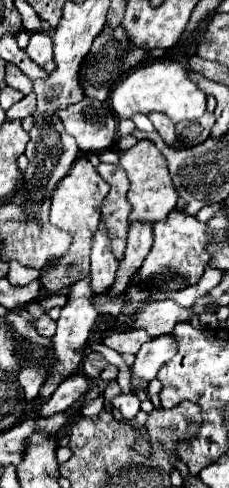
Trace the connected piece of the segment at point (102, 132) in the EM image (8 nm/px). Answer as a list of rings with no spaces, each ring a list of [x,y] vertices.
[[[83,97],[79,103],[69,105],[59,111],[65,131],[77,139],[77,145],[85,153],[99,153],[111,147],[117,123],[109,107],[97,99]]]

